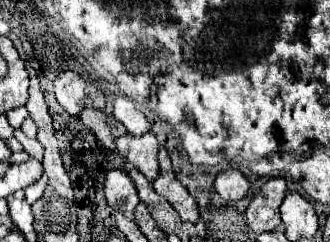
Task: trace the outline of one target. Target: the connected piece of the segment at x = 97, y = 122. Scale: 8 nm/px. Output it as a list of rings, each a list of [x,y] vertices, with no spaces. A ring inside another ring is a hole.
[[[87,108],[79,114],[81,122],[99,138],[99,142],[113,150],[115,148],[115,138],[117,136],[123,136],[127,134],[127,130],[121,126],[121,122],[115,122],[113,116],[101,112],[101,110],[95,110],[95,108]]]

